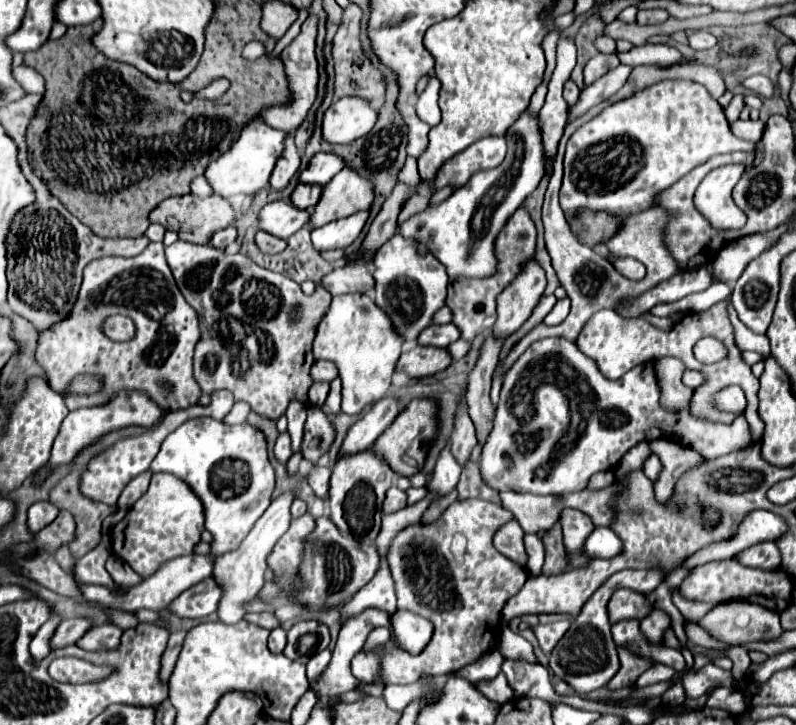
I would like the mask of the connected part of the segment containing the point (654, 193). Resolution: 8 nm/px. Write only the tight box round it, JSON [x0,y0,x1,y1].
[560,79,754,221]

